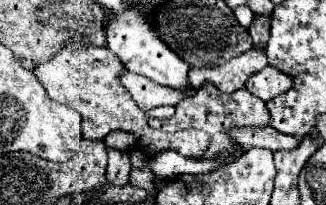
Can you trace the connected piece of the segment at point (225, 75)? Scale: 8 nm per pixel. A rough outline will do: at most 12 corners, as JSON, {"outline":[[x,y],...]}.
{"outline":[[250,49],[220,67],[190,69],[194,89],[204,81],[220,91],[244,89],[268,65],[262,49]]}

